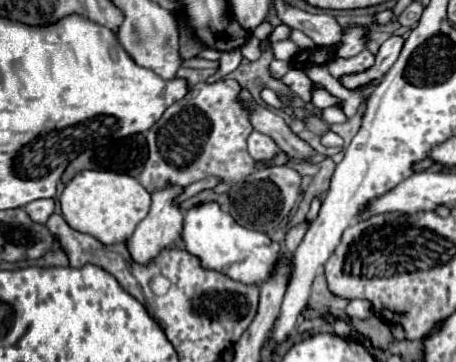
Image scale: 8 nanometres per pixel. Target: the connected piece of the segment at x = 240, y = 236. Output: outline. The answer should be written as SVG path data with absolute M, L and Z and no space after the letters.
M202 203L186 211L182 225L182 243L184 249L200 261L202 269L212 269L228 275L240 283L262 283L278 259L280 245L260 231L246 229L238 225L228 213L220 209L218 203Z

